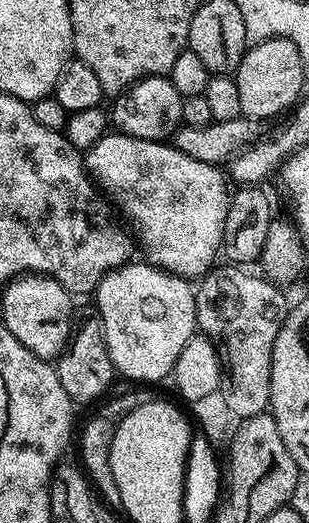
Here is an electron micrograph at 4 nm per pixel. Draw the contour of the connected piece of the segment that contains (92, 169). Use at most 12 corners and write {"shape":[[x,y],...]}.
{"shape":[[109,131],[85,168],[142,260],[202,278],[228,180],[170,143]]}

